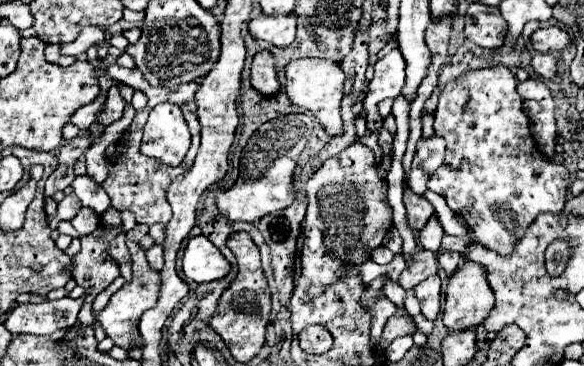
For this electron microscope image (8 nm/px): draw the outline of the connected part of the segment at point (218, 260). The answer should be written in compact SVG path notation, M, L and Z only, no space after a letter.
M191 237L183 255L183 273L195 283L209 283L225 277L231 271L229 261L205 237Z

